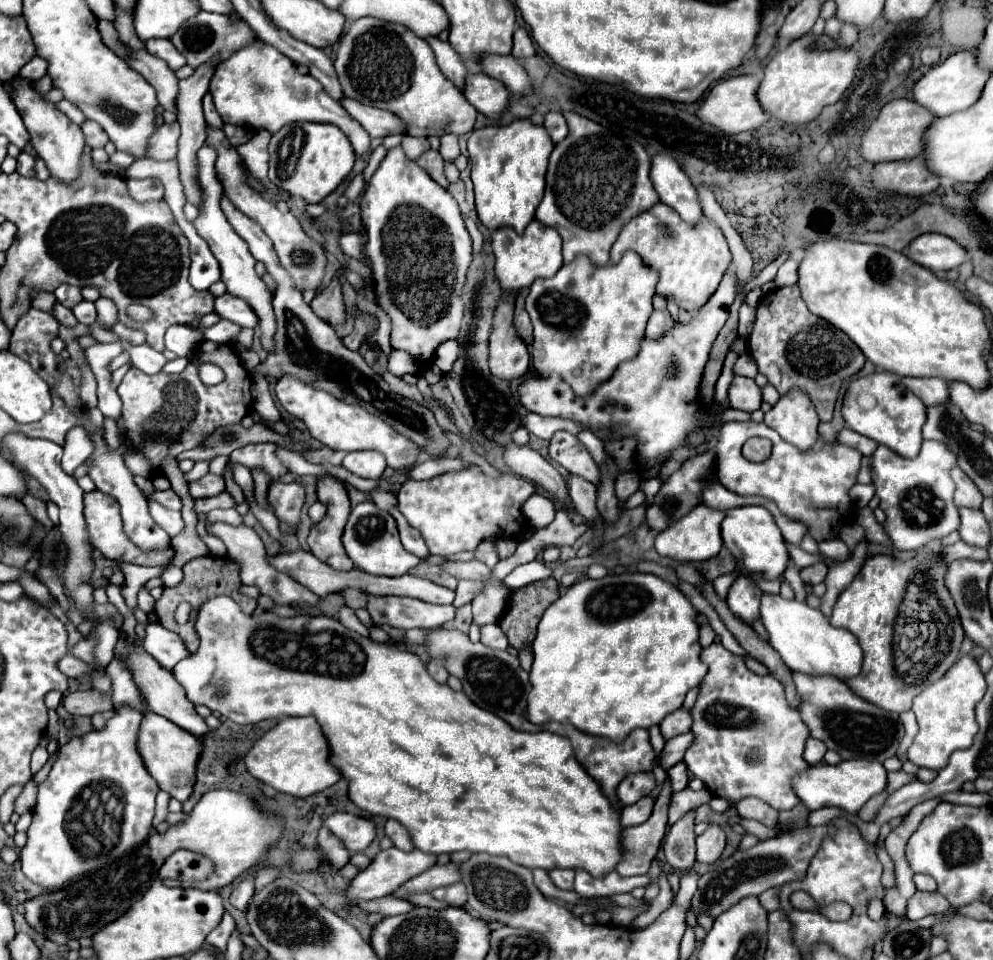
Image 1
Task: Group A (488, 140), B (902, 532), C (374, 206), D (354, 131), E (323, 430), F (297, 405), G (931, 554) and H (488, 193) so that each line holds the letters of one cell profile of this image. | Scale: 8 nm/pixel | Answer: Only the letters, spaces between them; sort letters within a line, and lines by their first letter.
A H
B
C
D
E F
G

